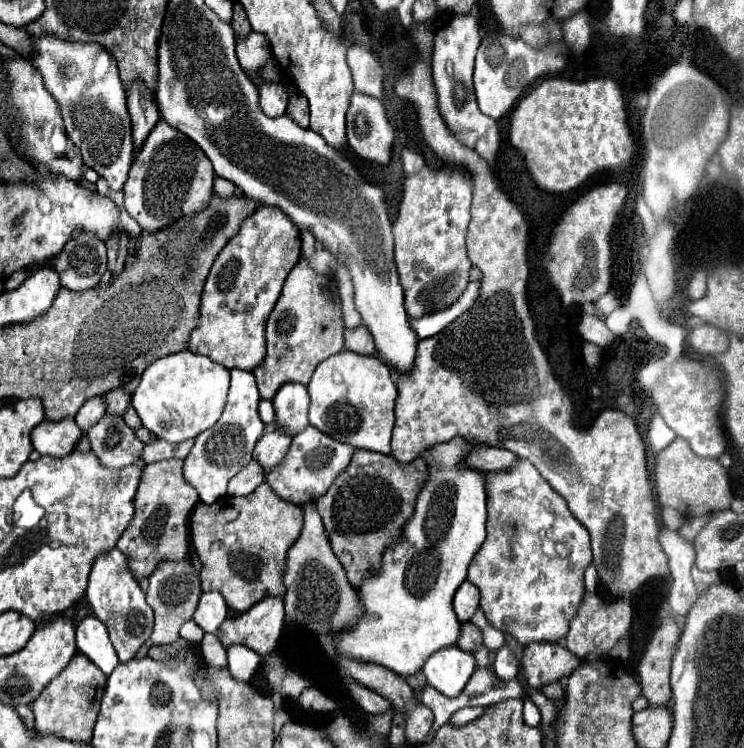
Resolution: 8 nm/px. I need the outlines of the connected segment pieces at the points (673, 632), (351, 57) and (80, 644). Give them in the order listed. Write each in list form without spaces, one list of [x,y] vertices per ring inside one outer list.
[[[665,617],[645,645],[645,653],[639,661],[637,673],[643,687],[643,695],[649,699],[649,705],[667,705],[671,699],[671,657],[679,635],[681,629],[675,617]]]
[[[351,45],[347,51],[347,65],[353,73],[355,91],[371,95],[371,97],[381,97],[383,69],[371,51],[367,51],[361,45]]]
[[[93,615],[77,623],[77,649],[87,655],[105,675],[109,676],[119,663],[115,649],[109,641],[107,627]]]

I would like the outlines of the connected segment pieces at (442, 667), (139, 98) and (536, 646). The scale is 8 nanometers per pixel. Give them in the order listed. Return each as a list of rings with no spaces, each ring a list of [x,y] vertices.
[[[455,645],[455,647],[441,649],[439,653],[433,653],[425,661],[421,671],[427,679],[427,685],[435,687],[447,697],[457,697],[467,685],[475,667],[477,665],[473,655]]]
[[[133,81],[127,93],[127,103],[129,103],[129,115],[133,123],[133,139],[135,139],[135,149],[143,145],[147,139],[149,131],[155,127],[155,123],[161,119],[157,111],[157,103],[153,99],[153,93],[149,91],[143,81]]]
[[[531,643],[523,651],[523,677],[535,691],[569,677],[579,665],[581,661],[559,643]]]

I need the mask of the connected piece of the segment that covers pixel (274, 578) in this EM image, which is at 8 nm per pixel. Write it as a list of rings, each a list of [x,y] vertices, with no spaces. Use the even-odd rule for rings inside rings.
[[[267,483],[259,485],[247,497],[225,495],[213,505],[199,503],[191,515],[191,543],[201,559],[203,591],[219,591],[225,603],[243,613],[263,597],[283,597],[285,587],[281,571],[285,569],[285,551],[297,541],[303,529],[303,509],[279,499]],[[227,533],[237,533],[237,545],[223,545]]]

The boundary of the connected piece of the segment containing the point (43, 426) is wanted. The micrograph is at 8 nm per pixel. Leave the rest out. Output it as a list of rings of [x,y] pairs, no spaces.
[[[65,417],[61,421],[45,419],[33,429],[31,441],[41,455],[63,457],[75,449],[81,435],[83,429],[79,429],[73,417]]]

